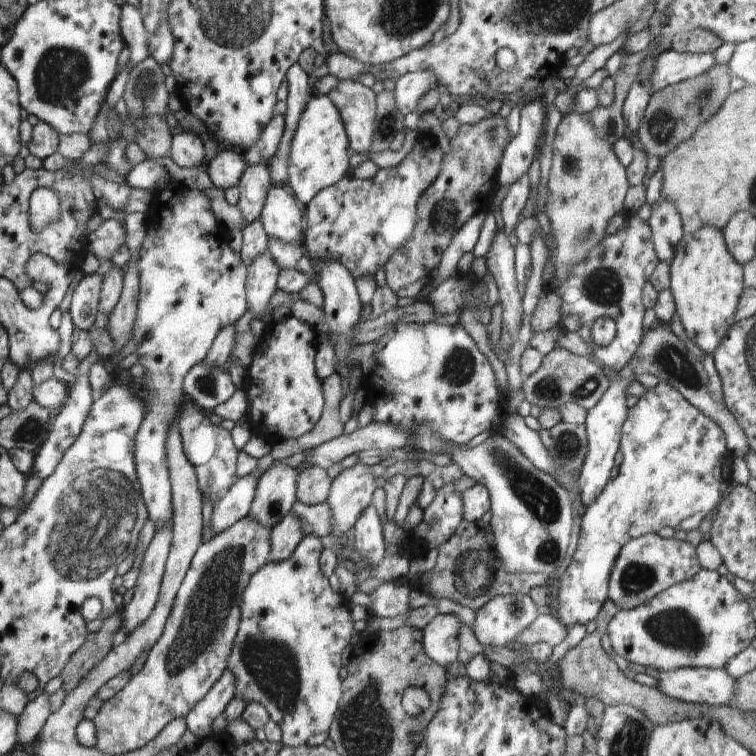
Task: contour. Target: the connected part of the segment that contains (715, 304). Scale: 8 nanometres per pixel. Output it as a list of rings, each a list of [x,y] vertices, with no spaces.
[[[704,225],[694,234],[684,235],[676,245],[674,258],[670,265],[670,286],[677,318],[681,320],[687,337],[700,346],[708,355],[721,343],[726,334],[726,329],[732,324],[734,312],[745,286],[743,285],[743,268],[741,264],[734,260],[731,251],[727,249],[725,238],[721,229],[712,225]]]

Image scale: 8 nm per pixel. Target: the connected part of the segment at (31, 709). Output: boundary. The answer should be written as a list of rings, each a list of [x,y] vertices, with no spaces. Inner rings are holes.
[[[42,692],[39,697],[29,702],[22,714],[17,717],[18,747],[29,749],[37,740],[46,719],[52,714],[48,703],[50,695]]]

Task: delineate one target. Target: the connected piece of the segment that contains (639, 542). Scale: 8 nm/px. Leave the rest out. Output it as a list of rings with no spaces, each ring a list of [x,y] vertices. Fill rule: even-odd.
[[[658,533],[645,534],[622,546],[610,573],[607,598],[621,611],[628,612],[648,604],[669,586],[691,579],[700,569],[695,548],[689,542],[675,537],[665,539]]]

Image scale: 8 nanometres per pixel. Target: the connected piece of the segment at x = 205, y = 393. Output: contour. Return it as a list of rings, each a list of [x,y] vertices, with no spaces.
[[[202,361],[186,373],[183,392],[194,406],[209,413],[226,402],[236,392],[236,386],[227,370],[208,366]]]

